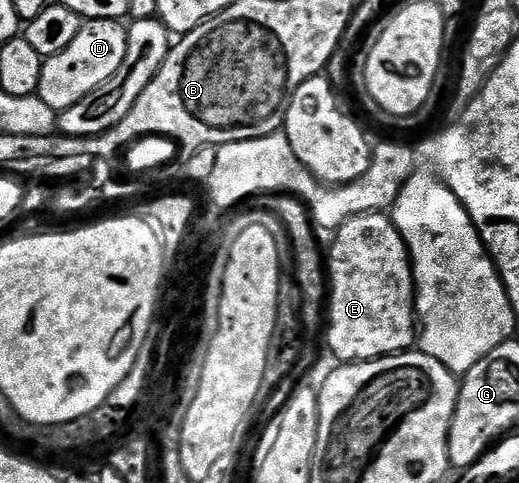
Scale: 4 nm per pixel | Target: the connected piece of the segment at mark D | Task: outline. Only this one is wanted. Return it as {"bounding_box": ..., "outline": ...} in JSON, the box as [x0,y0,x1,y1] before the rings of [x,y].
{"bounding_box":[37,20,128,112],"outline":[[[88,20],[85,21],[71,42],[60,54],[45,57],[40,70],[40,86],[37,96],[54,112],[68,110],[68,106],[76,106],[80,98],[88,98],[92,90],[104,86],[120,66],[124,66],[124,58],[128,54],[128,28],[122,20]]]}

